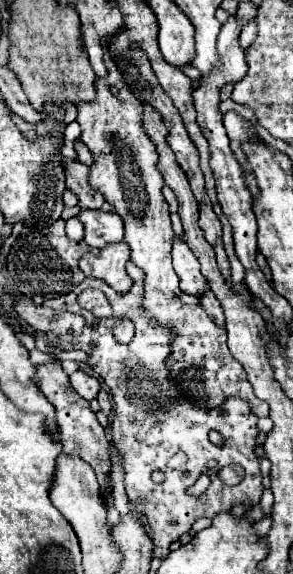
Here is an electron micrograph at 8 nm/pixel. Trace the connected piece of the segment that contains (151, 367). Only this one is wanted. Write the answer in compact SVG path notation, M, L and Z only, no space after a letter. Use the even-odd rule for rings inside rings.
M127 264L127 274L133 280L133 288L125 294L113 292L109 284L103 284L103 280L97 280L93 276L87 276L81 284L75 286L73 292L49 298L43 302L43 306L57 311L77 312L85 318L83 334L73 340L61 340L53 332L48 332L47 337L55 346L63 351L85 350L89 354L89 366L103 378L105 386L109 388L109 394L115 402L115 416L111 422L113 428L113 442L123 452L123 469L125 473L125 490L130 497L143 500L143 512L149 520L149 526L153 530L153 558L167 558L171 552L171 542L179 540L181 534L189 532L193 522L201 516L215 518L221 512L231 512L235 504L249 502L255 506L261 498L261 470L259 460L253 454L255 438L259 434L257 430L257 416L251 412L249 404L241 398L229 398L223 402L221 408L215 408L211 412L195 408L189 404L177 388L169 382L169 370L165 368L165 358L169 356L169 340L171 334L167 328L157 328L149 324L149 318L139 310L141 296L143 296L143 274L135 264ZM85 288L103 288L107 300L111 302L113 316L111 318L95 318L89 310L81 308L77 304L77 294ZM115 318L129 318L135 324L135 338L129 344L119 344L113 336ZM217 430L225 444L215 446L209 440L209 432ZM175 454L185 454L183 470L177 470L173 466ZM227 464L239 464L245 468L245 478L237 486L225 486L217 478L217 470ZM155 470L161 470L165 474L165 480L161 484L151 480L151 474ZM207 472L211 476L209 490L193 498L185 492L187 486L195 484L199 474Z

